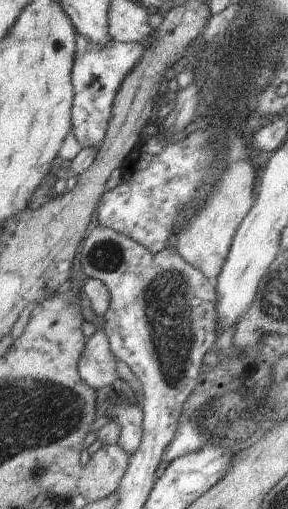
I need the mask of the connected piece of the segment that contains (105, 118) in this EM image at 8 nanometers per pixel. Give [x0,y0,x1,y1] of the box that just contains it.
[72,34,146,150]

